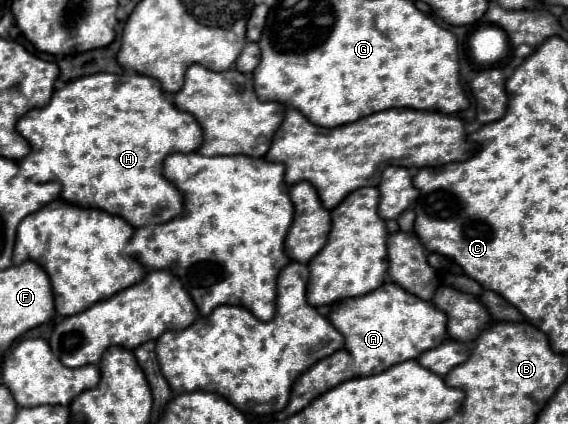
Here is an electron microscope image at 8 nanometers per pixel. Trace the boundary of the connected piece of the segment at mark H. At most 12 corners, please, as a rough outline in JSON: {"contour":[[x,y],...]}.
{"contour":[[95,73],[17,123],[17,163],[133,227],[183,211],[203,141],[157,79]]}

